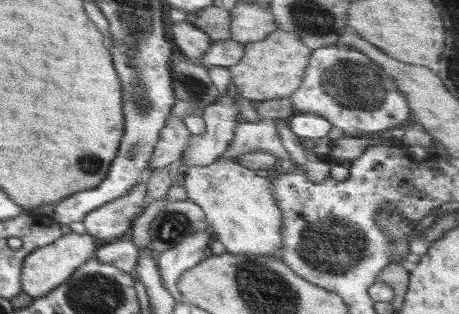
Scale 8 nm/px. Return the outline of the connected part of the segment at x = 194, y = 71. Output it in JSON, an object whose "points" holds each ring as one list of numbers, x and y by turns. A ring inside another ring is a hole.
{"points":[[175,51,170,59,170,72,177,102,186,101,203,110,218,100,220,93,211,81,208,68,199,62,184,59]]}

